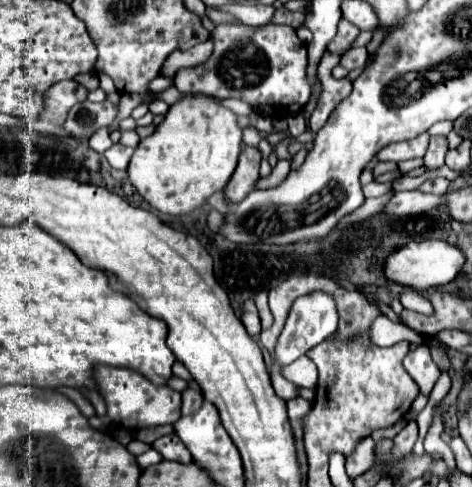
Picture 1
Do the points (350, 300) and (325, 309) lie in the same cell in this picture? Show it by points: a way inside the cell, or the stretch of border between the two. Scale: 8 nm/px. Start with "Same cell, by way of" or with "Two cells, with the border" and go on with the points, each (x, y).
Two cells, with the border (290, 307), (298, 297), (303, 297), (310, 293), (326, 292), (328, 295), (333, 296), (339, 317), (338, 328), (335, 334)

